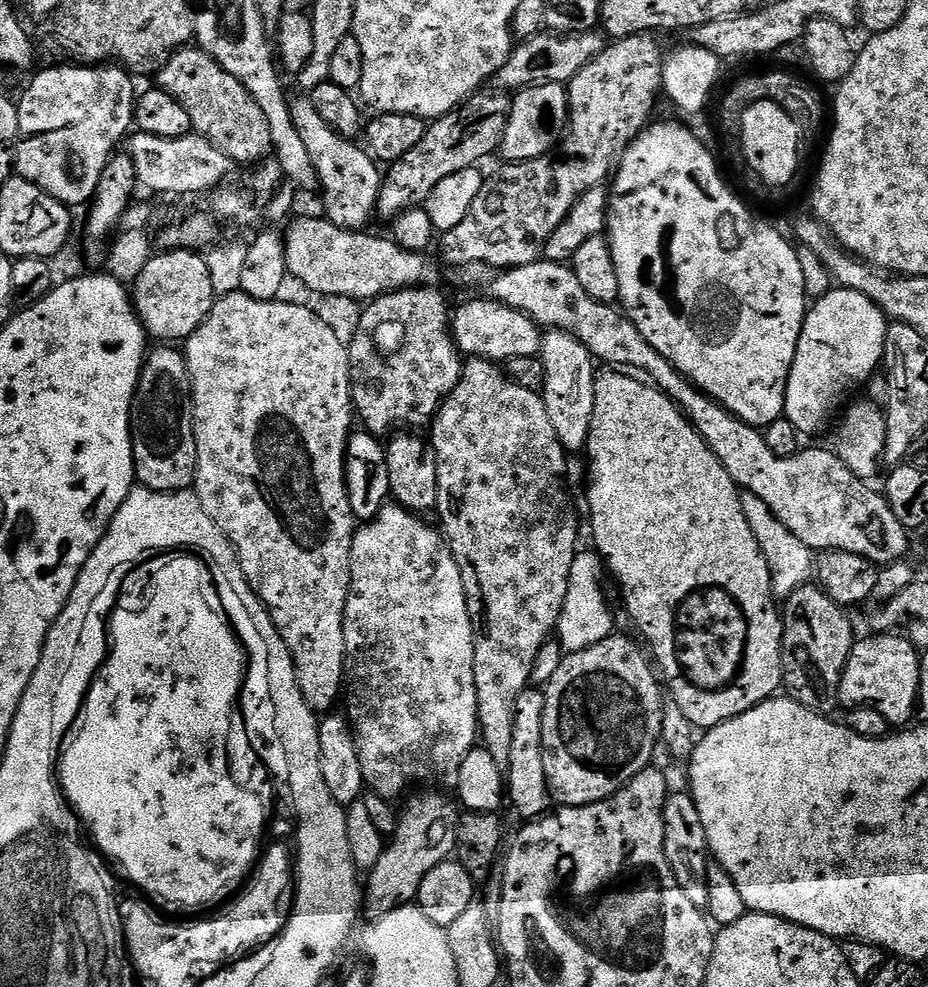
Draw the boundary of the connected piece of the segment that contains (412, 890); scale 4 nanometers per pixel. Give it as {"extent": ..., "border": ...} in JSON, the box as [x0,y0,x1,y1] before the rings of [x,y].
{"extent":[366,794,458,914],"border":[[[444,794],[416,796],[405,812],[399,813],[396,833],[387,841],[382,858],[367,873],[366,908],[376,914],[387,914],[411,905],[422,886],[422,878],[434,870],[443,860],[456,851],[456,830],[458,827],[457,805],[447,800]]]}

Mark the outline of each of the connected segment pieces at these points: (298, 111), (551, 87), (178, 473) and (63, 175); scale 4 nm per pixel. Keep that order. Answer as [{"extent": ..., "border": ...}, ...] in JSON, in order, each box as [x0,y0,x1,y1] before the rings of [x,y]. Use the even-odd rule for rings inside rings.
[{"extent":[290,95,382,229],"border":[[[307,95],[293,99],[290,107],[298,135],[302,137],[302,142],[306,142],[306,150],[310,150],[310,158],[314,162],[316,178],[322,192],[324,188],[323,215],[339,228],[367,229],[368,219],[373,219],[380,197],[382,172],[379,172],[381,169],[377,161],[359,143],[347,140],[333,128],[326,126],[322,114],[318,114],[314,102]]]},{"extent":[499,83,570,162],"border":[[[563,83],[534,84],[531,88],[519,89],[511,101],[512,109],[506,122],[506,134],[500,143],[499,155],[505,156],[503,159],[508,162],[549,155],[563,141],[570,127],[567,87]]]},{"extent":[132,346,196,492],"border":[[[160,346],[147,357],[144,371],[140,375],[140,385],[136,388],[136,399],[132,413],[132,453],[136,463],[136,478],[143,487],[155,492],[183,492],[193,487],[196,478],[196,443],[194,442],[194,426],[192,425],[192,375],[188,373],[188,359],[176,346]]]},{"extent":[14,62,138,206],"border":[[[76,62],[64,63],[68,64],[38,73],[29,82],[28,89],[18,96],[20,138],[16,145],[14,172],[53,196],[58,202],[69,206],[87,205],[98,190],[102,170],[106,170],[108,161],[119,149],[116,147],[119,146],[120,139],[129,135],[128,127],[133,127],[138,88],[132,85],[133,77],[123,66],[81,66]]]}]

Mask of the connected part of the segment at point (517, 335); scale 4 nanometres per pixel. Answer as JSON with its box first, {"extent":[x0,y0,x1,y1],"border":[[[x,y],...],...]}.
{"extent":[450,298,542,362],"border":[[[491,298],[472,300],[455,309],[450,320],[452,337],[461,353],[468,358],[507,362],[519,356],[535,356],[542,348],[542,329],[524,312]]]}

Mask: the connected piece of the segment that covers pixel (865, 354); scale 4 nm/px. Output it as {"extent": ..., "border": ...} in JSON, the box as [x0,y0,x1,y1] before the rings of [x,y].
{"extent":[784,286,890,437],"border":[[[839,286],[833,289],[833,292],[826,293],[817,304],[815,301],[804,313],[804,325],[802,334],[798,338],[798,350],[788,375],[784,416],[805,437],[822,431],[827,426],[832,412],[841,411],[842,405],[849,399],[847,396],[856,387],[866,385],[868,379],[881,367],[884,359],[884,347],[890,323],[888,317],[873,300],[866,298],[866,294],[858,294],[858,290]]]}

